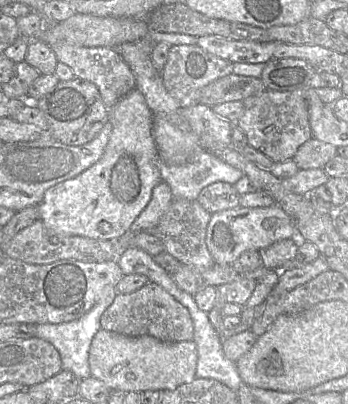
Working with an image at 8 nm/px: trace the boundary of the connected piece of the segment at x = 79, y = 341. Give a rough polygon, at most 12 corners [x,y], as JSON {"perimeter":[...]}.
{"perimeter":[[107,285],[82,317],[36,325],[58,350],[62,370],[91,376],[89,350],[117,286]]}

